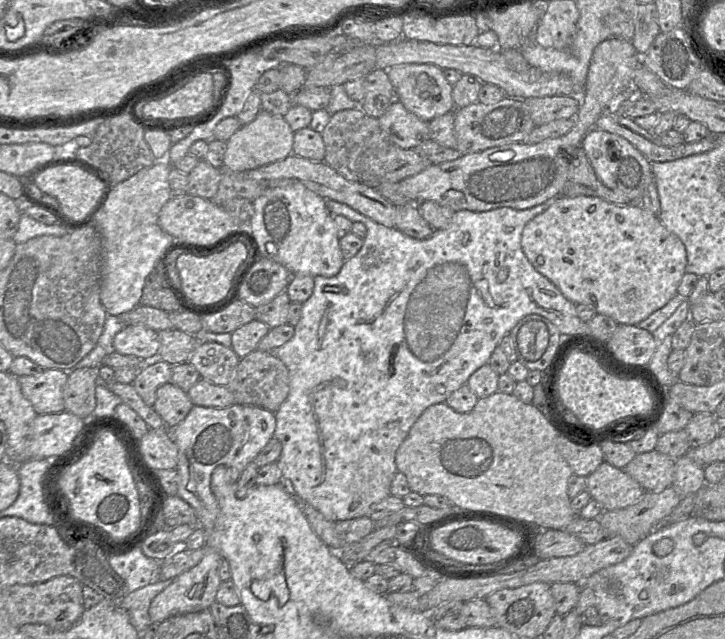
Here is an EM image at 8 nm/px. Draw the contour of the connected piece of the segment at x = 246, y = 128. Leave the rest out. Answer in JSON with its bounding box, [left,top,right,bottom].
[222,110,294,173]

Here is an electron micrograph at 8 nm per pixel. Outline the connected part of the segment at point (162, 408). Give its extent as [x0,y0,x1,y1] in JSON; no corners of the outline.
[154,382,194,429]

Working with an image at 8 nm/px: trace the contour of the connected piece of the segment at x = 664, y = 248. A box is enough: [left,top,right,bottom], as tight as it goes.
[521,196,687,325]

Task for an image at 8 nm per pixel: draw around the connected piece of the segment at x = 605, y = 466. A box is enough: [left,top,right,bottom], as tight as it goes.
[586,461,646,511]

